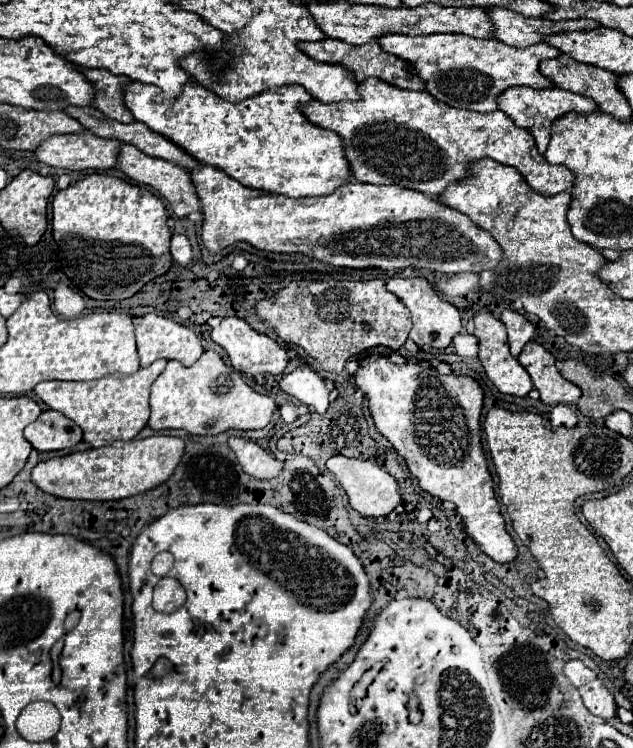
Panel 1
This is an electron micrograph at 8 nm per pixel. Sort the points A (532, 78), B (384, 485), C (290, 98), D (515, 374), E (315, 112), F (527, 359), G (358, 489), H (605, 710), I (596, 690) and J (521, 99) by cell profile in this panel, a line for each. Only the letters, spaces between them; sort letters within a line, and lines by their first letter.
A
B G
C
D
E
F
H I
J

